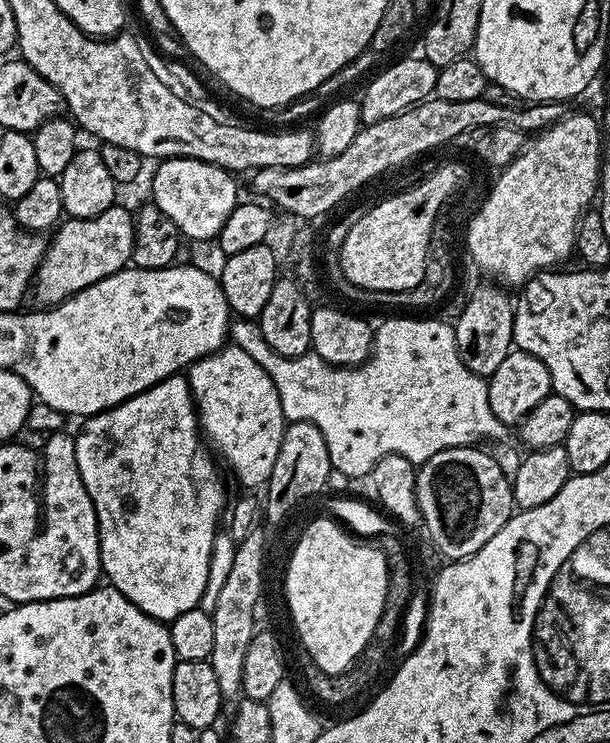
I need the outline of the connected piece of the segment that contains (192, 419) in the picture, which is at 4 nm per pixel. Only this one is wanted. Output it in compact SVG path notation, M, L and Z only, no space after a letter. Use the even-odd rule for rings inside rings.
M180 374L170 376L167 380L155 384L153 388L147 388L132 399L125 400L123 404L116 405L115 408L108 408L97 416L87 417L83 421L84 429L81 430L80 436L75 437L76 461L80 472L98 472L92 479L92 488L88 489L88 493L94 502L96 521L100 527L100 572L108 575L112 579L109 580L111 587L118 589L130 602L134 602L138 610L161 622L171 622L174 618L178 618L178 614L186 614L186 610L197 607L203 601L210 574L212 547L218 531L216 523L219 522L220 511L224 508L224 484L220 481L220 472L216 469L215 462L208 457L209 449L198 427L198 408L195 403L188 404L188 384L182 377L183 375ZM96 444L116 444L116 452L102 453L99 464L96 462Z

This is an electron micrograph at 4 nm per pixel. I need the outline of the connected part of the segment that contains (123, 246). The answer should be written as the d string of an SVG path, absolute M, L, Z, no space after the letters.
M120 207L107 208L102 210L102 214L85 220L65 219L55 229L52 240L47 241L44 257L36 267L34 283L30 288L31 295L36 295L40 303L37 305L58 305L94 282L129 267L136 226L133 213Z

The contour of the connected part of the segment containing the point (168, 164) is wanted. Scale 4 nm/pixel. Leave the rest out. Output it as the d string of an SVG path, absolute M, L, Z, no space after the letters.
M173 156L159 161L152 176L151 203L178 226L181 237L192 240L215 241L220 235L226 218L236 209L236 184L233 173L217 164L191 160L185 156Z

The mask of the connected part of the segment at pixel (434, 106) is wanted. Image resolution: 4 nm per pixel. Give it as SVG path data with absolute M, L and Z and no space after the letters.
M429 98L407 108L405 112L382 118L382 122L364 124L354 142L350 142L342 154L316 158L297 168L258 168L251 173L250 179L253 190L260 195L257 197L263 198L269 205L277 209L285 208L292 216L312 220L315 216L326 215L335 204L342 203L351 192L358 191L375 176L380 176L423 152L432 152L443 144L451 145L462 130L491 130L501 124L508 124L525 134L535 134L558 123L567 114L567 105L562 102L528 102L522 109L504 109L482 99L474 102L446 102Z

